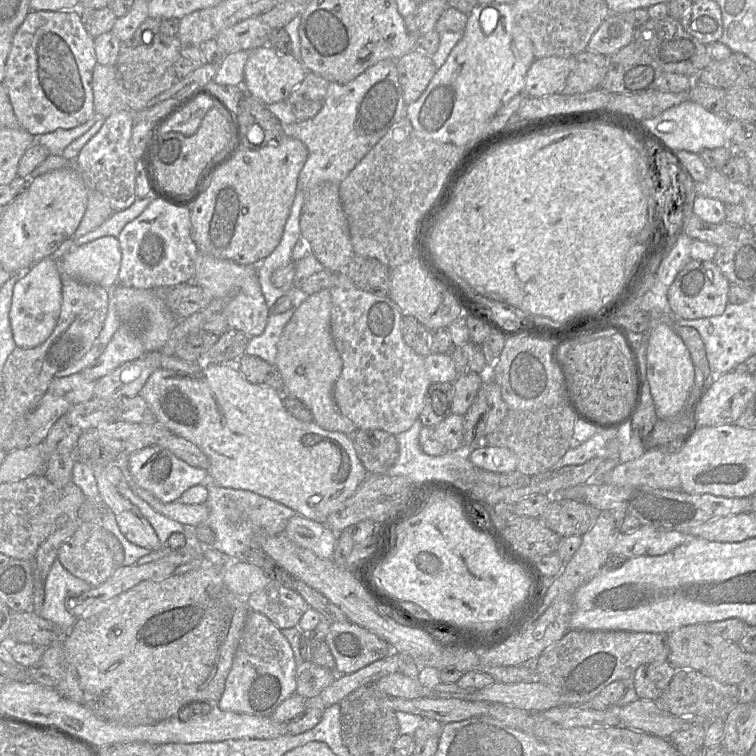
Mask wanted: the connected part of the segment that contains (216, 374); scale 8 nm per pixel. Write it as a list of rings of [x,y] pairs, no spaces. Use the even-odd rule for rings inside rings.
[[[204,360],[204,367],[196,373],[175,372],[159,368],[147,380],[139,395],[149,405],[157,423],[167,428],[171,433],[194,443],[206,454],[210,463],[209,469],[207,469],[207,483],[214,483],[226,488],[249,490],[289,507],[300,516],[325,524],[328,516],[352,496],[367,477],[367,471],[357,456],[352,437],[342,432],[325,430],[314,421],[298,420],[286,409],[281,392],[270,386],[250,383],[243,377],[236,364],[209,363]]]

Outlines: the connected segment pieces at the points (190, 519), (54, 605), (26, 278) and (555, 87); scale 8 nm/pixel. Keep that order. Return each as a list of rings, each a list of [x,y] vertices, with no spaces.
[[[128,458],[122,462],[121,471],[130,488],[157,512],[188,526],[198,527],[206,523],[210,513],[206,503],[185,504],[180,500],[164,503],[133,481],[128,469]]]
[[[56,559],[46,578],[45,598],[38,614],[54,623],[66,635],[78,620],[69,612],[67,599],[79,596],[91,588],[87,582],[68,572]]]
[[[44,258],[29,268],[15,284],[9,311],[14,342],[20,348],[34,348],[53,332],[60,315],[62,280],[60,264],[52,258]]]
[[[574,56],[537,58],[527,71],[524,93],[530,97],[543,97],[558,93],[574,69]]]

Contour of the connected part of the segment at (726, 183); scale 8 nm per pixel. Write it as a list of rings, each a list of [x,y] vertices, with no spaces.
[[[708,168],[705,180],[694,184],[696,196],[718,199],[724,204],[741,203],[746,188],[746,185],[731,180],[718,168]]]

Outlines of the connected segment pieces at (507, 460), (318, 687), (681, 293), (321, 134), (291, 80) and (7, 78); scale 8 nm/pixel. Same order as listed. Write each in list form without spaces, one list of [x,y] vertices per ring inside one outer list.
[[[481,444],[466,450],[468,459],[479,468],[495,473],[510,473],[517,469],[517,457],[507,448]]]
[[[304,661],[297,666],[296,693],[304,698],[317,696],[336,678],[334,670],[321,667],[312,661]]]
[[[691,259],[677,274],[667,293],[668,303],[676,317],[699,319],[722,314],[728,304],[730,283],[712,261]]]
[[[393,59],[379,61],[348,83],[329,82],[323,106],[315,117],[283,125],[285,135],[300,140],[308,150],[298,190],[306,192],[321,183],[344,180],[390,127],[405,115],[406,106]]]
[[[264,45],[249,51],[244,67],[243,89],[267,105],[284,102],[304,80],[306,74],[303,64],[291,53],[283,54],[269,45]]]
[[[80,7],[73,11],[30,11],[13,34],[3,84],[21,128],[33,136],[79,126],[95,114],[92,73],[97,64],[94,38],[86,31]]]

